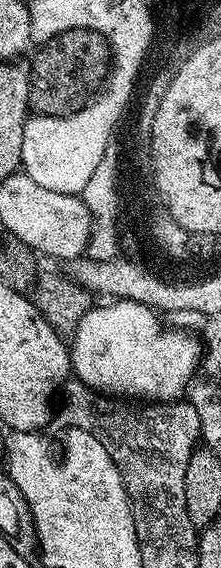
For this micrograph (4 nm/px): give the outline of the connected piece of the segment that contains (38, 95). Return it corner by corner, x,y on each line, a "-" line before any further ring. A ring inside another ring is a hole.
67,29
37,49
28,78
28,104
37,114
65,117
78,112
97,96
109,76
112,51
108,40
93,29

